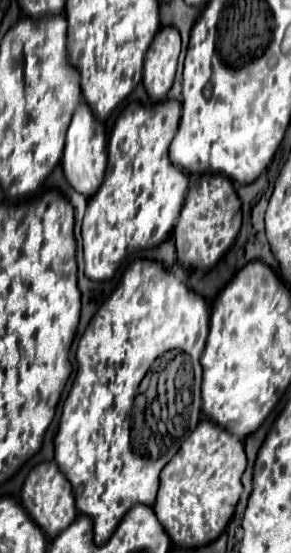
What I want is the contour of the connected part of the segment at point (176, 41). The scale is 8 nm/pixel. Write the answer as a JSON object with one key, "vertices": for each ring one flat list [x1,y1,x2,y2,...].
{"vertices":[[164,26,154,36,144,60,144,86,150,100,156,104,166,98,180,56,180,32,174,26]]}

